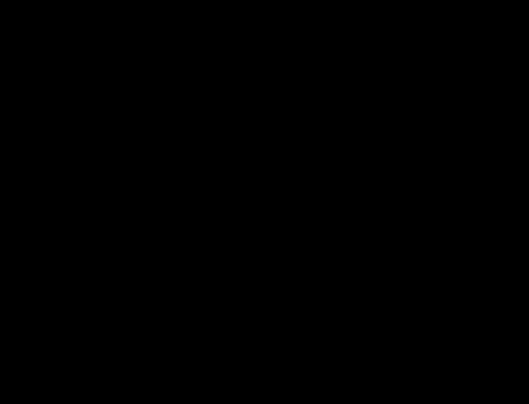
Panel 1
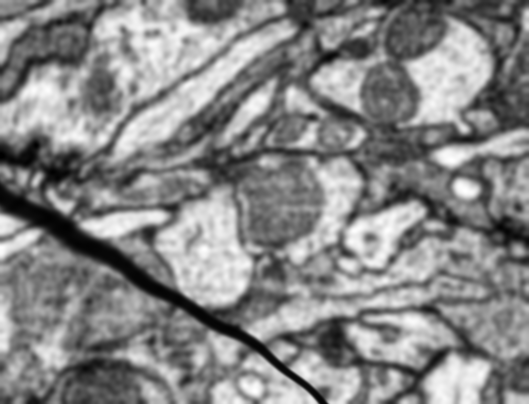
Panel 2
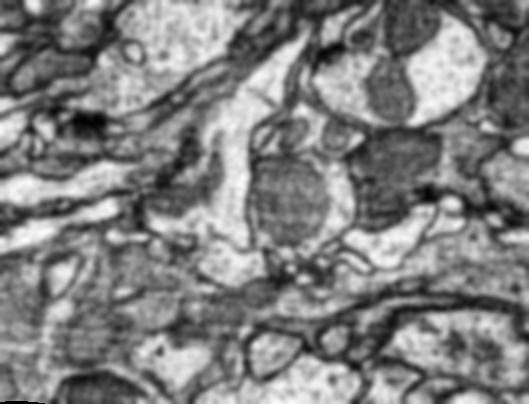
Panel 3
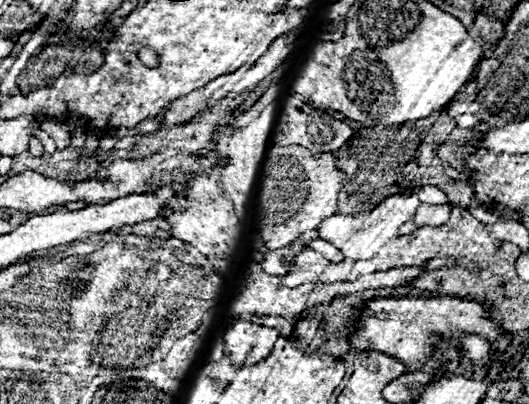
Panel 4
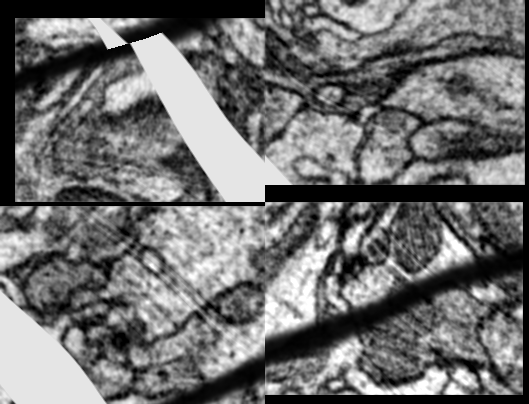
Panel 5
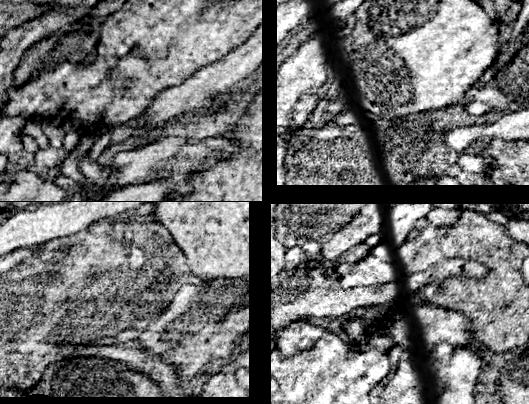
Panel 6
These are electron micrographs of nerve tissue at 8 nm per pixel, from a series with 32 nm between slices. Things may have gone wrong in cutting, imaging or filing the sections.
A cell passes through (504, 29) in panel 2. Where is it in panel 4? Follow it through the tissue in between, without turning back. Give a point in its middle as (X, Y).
(492, 31)

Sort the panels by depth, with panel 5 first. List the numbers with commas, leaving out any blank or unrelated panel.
5, 3, 4, 6, 2

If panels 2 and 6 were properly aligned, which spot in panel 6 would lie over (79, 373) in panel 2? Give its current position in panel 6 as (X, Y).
(70, 360)

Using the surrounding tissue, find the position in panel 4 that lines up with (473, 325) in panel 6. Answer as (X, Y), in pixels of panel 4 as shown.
(480, 311)

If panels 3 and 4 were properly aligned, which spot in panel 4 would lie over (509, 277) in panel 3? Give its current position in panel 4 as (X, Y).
(496, 273)

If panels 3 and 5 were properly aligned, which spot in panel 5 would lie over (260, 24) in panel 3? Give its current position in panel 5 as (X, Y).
(285, 227)

